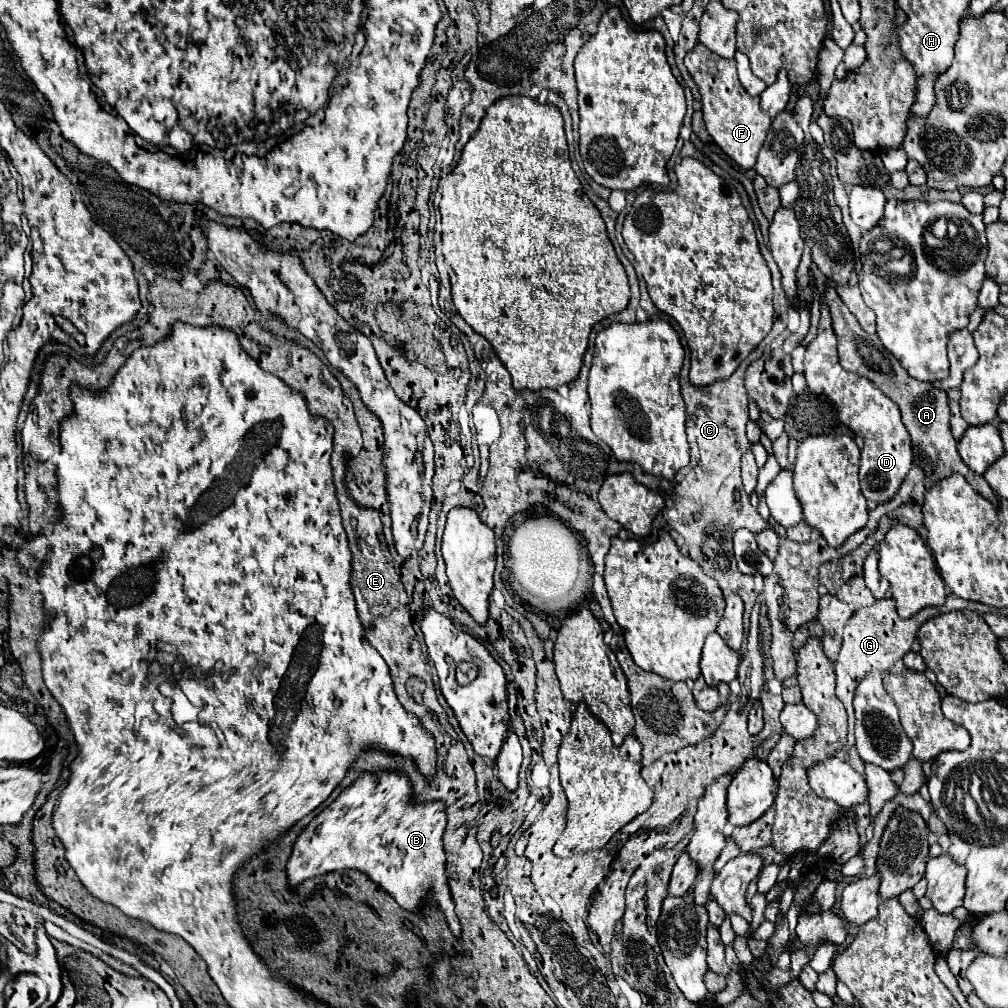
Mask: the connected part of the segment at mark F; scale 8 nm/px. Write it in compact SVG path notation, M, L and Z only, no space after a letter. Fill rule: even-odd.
M696 44L684 58L684 66L688 68L692 80L696 82L700 96L702 96L702 110L706 130L710 132L712 140L742 168L752 168L756 164L756 156L762 148L762 142L768 134L772 124L770 116L760 110L758 98L752 98L740 84L736 74L734 58L726 60L718 54L710 52L706 46Z

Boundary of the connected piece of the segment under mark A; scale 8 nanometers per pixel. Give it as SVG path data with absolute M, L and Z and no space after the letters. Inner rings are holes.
M830 288L830 292L826 292L826 304L830 304L830 316L832 316L832 326L834 326L834 332L838 338L838 354L840 354L842 368L846 368L858 376L868 378L894 404L898 404L900 414L902 414L902 422L904 422L904 426L910 432L912 442L914 442L914 464L924 472L924 476L930 482L938 482L938 480L944 480L946 476L952 476L958 472L968 480L968 484L978 494L982 494L986 500L990 500L994 506L998 506L998 498L992 492L992 488L988 486L988 482L982 476L974 474L962 462L962 458L956 450L956 440L950 432L950 408L948 408L946 392L934 388L928 382L914 380L900 366L900 362L882 346L878 336L870 336L862 330L858 320L854 320L854 314L850 314L846 304L842 304L842 300L838 300L838 292L834 292L834 288Z

